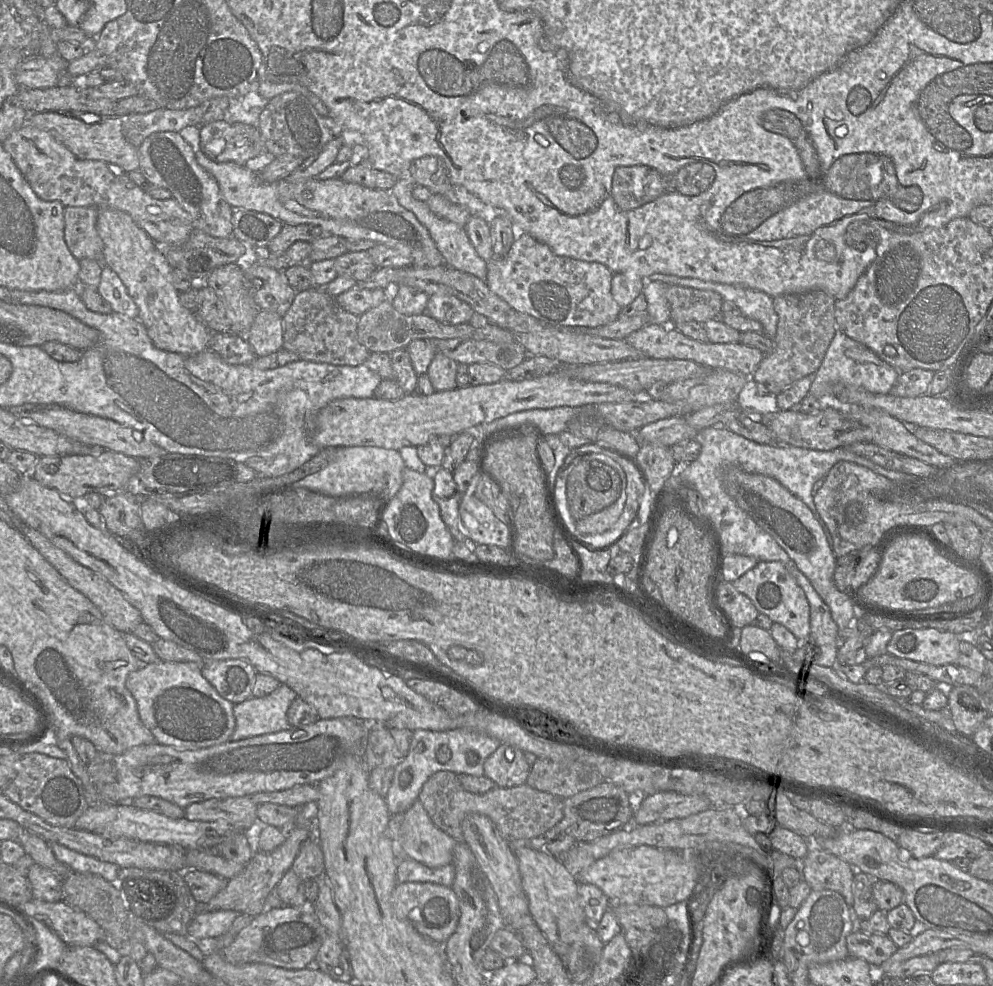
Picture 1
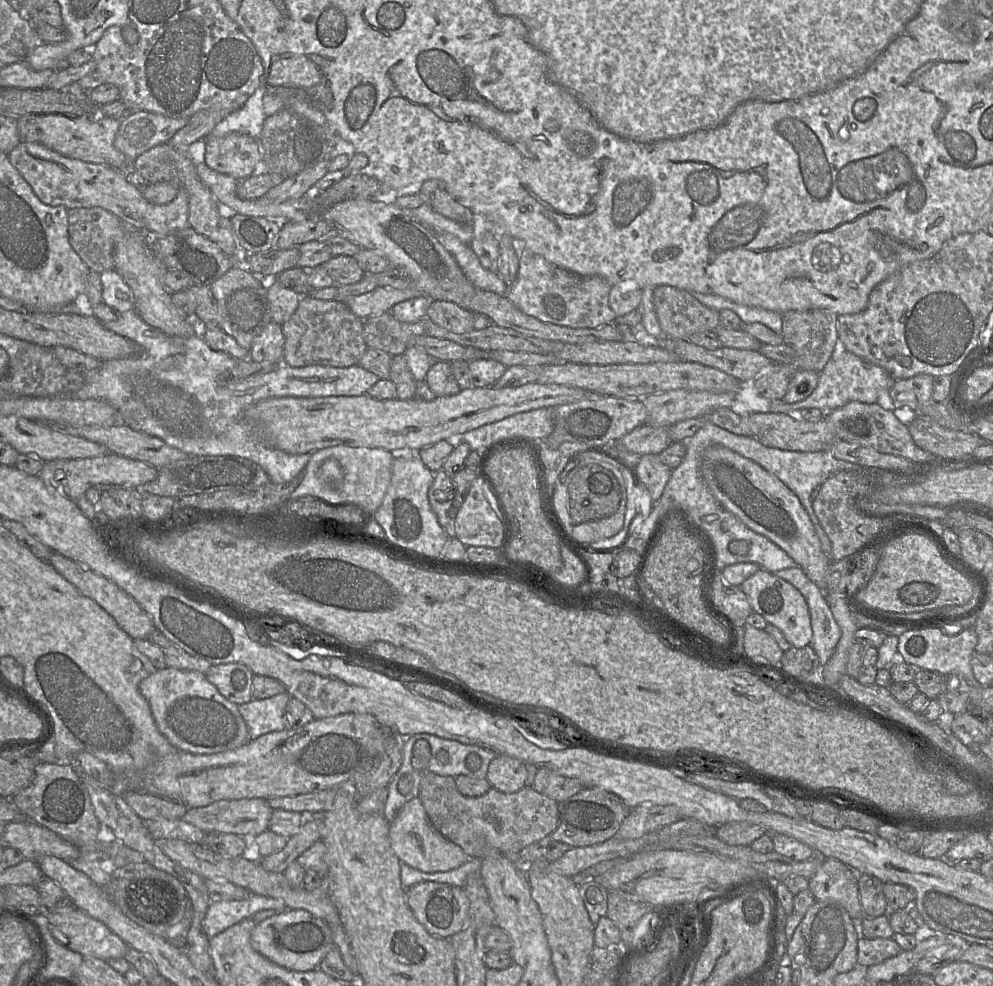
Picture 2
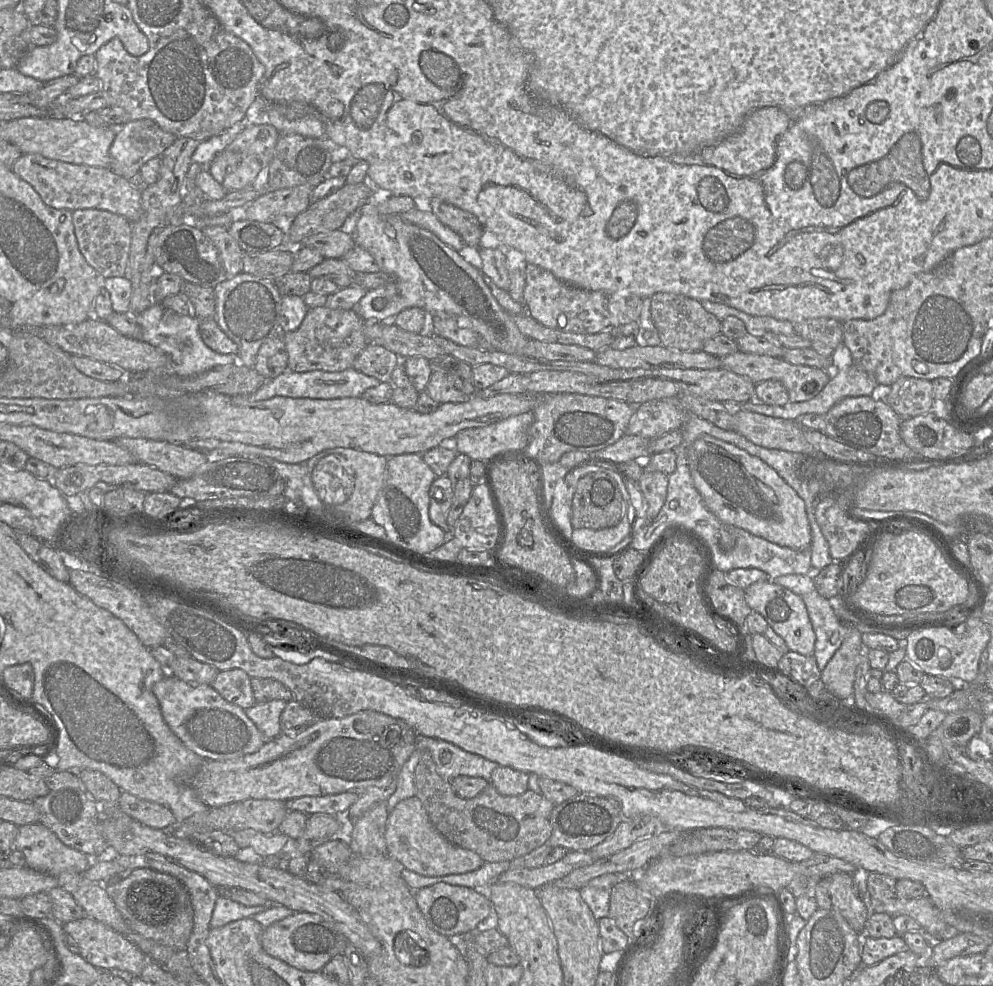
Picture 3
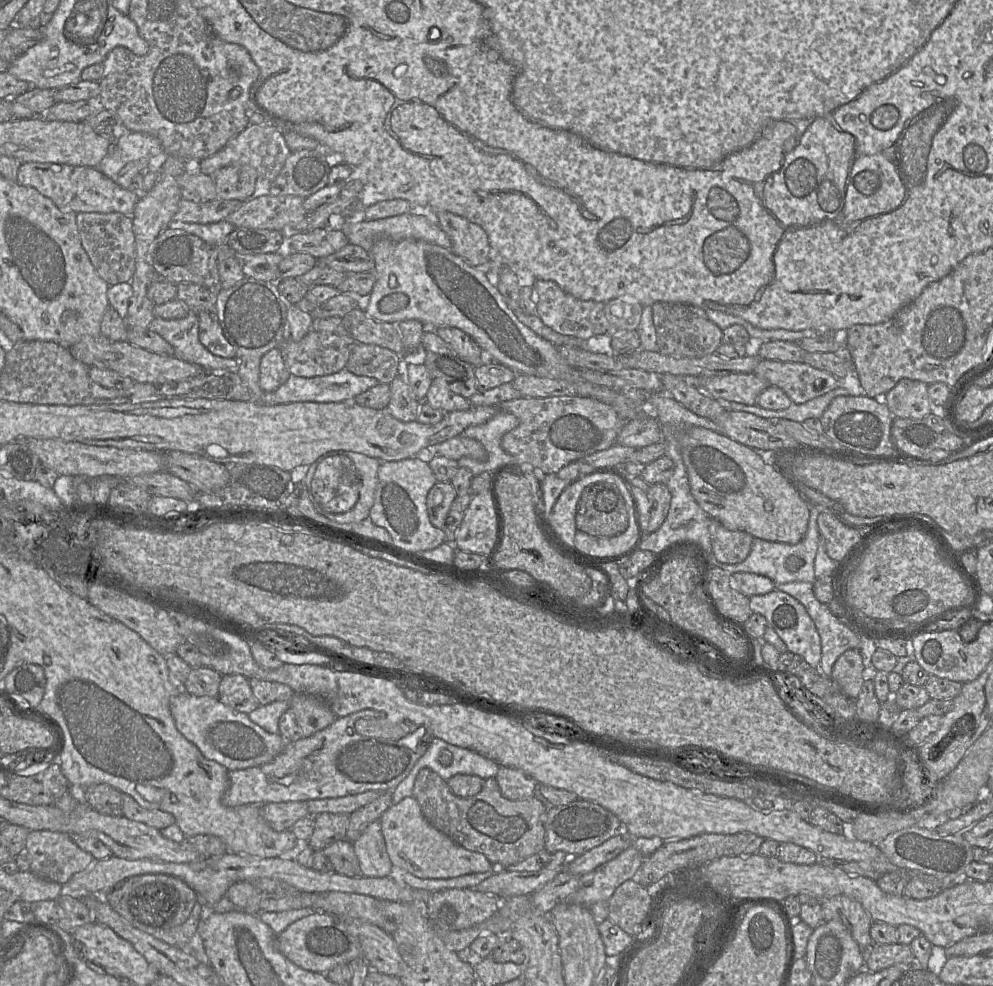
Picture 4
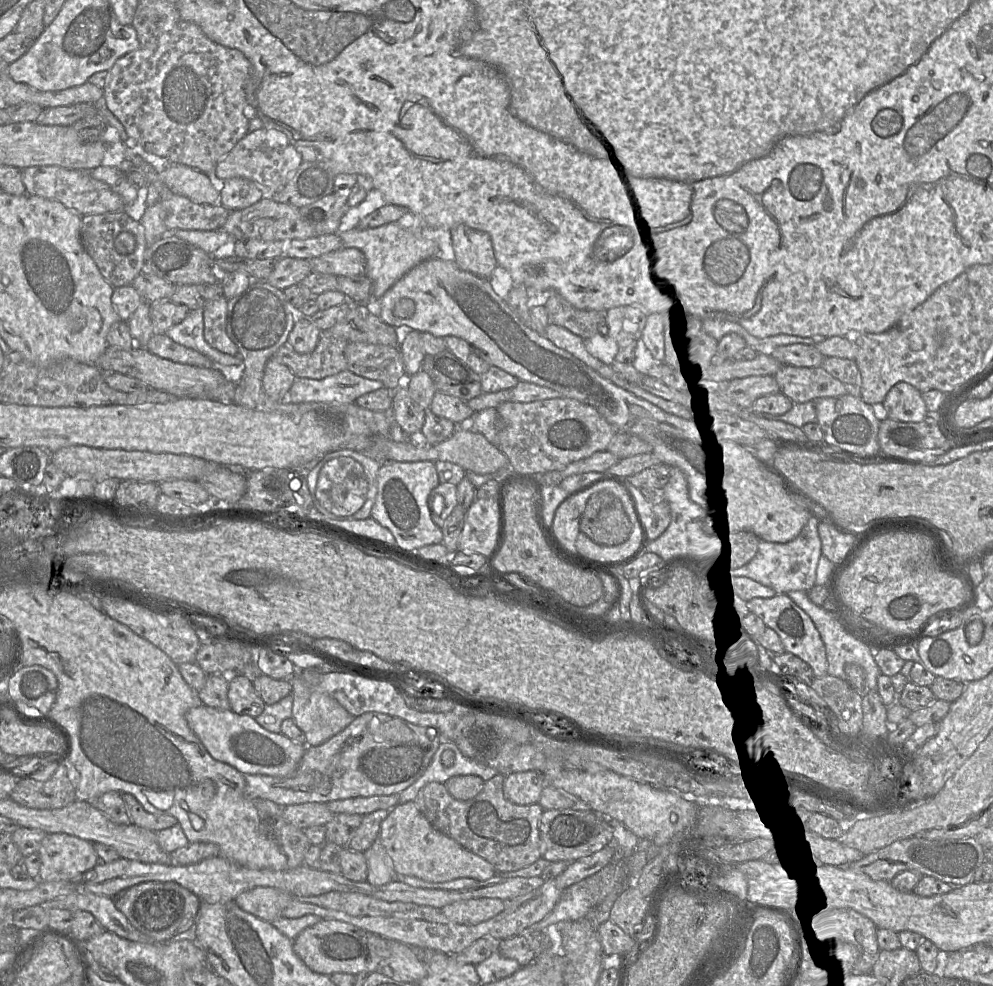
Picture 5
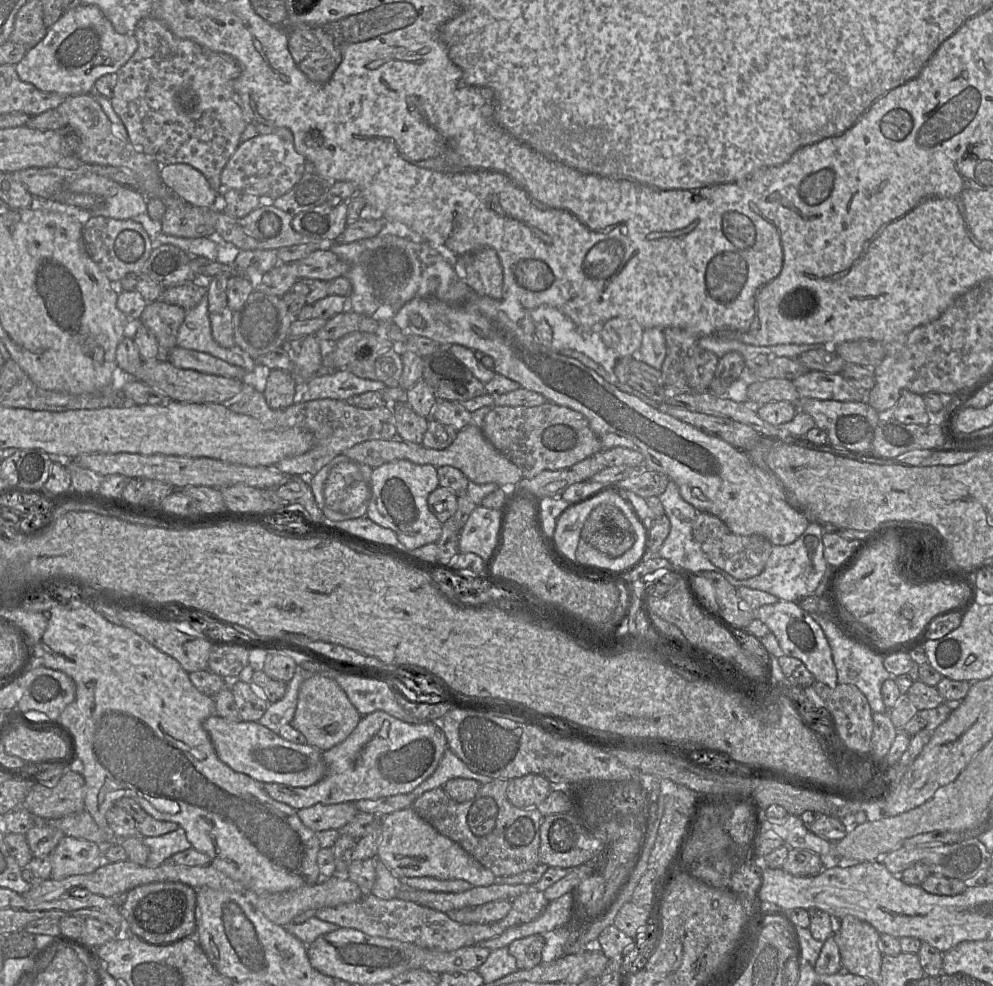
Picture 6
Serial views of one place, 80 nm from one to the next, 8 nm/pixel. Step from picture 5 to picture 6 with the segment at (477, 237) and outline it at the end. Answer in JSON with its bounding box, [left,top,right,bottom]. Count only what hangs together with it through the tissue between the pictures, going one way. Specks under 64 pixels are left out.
[455,248,503,301]

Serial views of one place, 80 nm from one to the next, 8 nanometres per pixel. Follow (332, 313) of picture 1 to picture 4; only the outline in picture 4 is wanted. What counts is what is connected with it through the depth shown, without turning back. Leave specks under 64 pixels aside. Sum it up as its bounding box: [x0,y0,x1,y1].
[278,317,357,377]

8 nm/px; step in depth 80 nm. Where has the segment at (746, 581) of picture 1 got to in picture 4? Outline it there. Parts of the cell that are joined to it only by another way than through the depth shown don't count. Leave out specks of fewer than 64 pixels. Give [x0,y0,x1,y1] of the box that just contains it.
[749,589,822,670]

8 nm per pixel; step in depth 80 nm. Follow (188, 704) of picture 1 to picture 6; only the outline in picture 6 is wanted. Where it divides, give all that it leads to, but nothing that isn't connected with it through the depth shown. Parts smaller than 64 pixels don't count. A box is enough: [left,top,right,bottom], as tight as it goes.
[203,715,326,787]

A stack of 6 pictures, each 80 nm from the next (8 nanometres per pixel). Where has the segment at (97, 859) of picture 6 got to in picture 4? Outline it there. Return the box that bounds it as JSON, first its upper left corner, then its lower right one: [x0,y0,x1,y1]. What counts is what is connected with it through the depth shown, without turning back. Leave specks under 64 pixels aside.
[25,830,96,885]

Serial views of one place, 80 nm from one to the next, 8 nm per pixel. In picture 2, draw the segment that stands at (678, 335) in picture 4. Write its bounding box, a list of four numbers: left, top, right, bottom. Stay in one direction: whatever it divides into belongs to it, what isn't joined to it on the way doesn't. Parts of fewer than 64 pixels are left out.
[653,286,720,340]

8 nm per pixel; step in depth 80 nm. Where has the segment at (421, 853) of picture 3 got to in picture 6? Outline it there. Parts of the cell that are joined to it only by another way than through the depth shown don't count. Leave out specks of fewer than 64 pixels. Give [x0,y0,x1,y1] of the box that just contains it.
[377,806,496,886]

